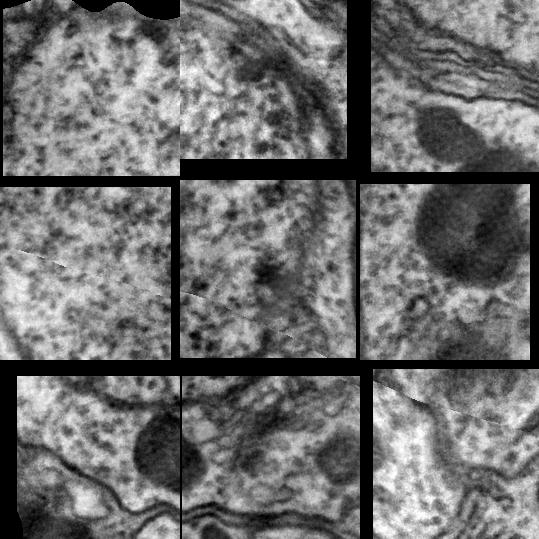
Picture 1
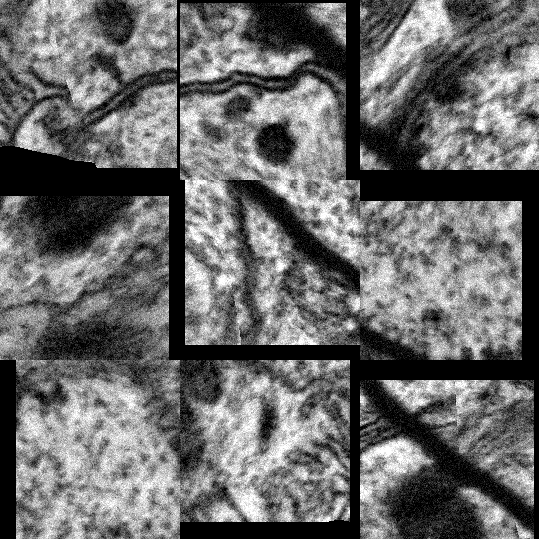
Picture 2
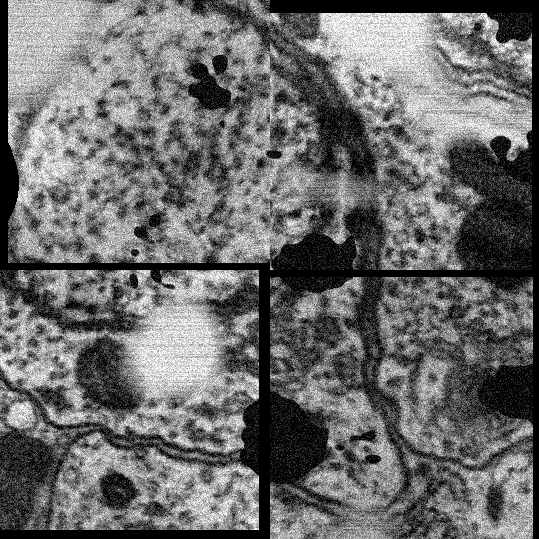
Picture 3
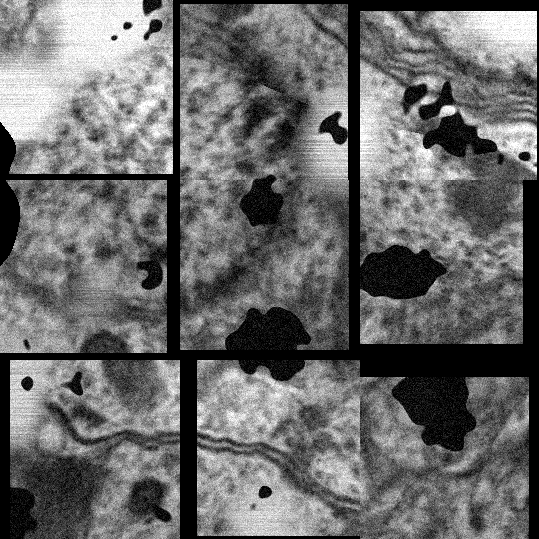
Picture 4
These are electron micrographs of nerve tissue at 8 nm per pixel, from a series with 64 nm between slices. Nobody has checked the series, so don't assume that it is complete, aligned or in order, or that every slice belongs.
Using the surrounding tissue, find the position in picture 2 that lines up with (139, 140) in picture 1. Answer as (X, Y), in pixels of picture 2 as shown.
(54, 505)

